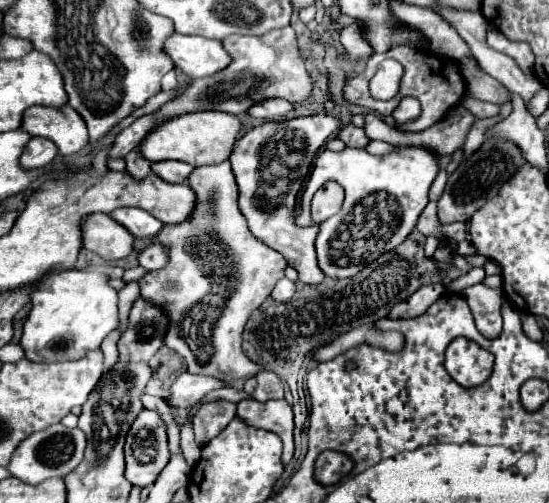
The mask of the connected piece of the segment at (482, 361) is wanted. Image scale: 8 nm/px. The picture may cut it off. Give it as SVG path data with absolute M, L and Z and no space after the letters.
M459 336L447 346L445 370L461 386L477 386L491 376L493 354L479 344Z

